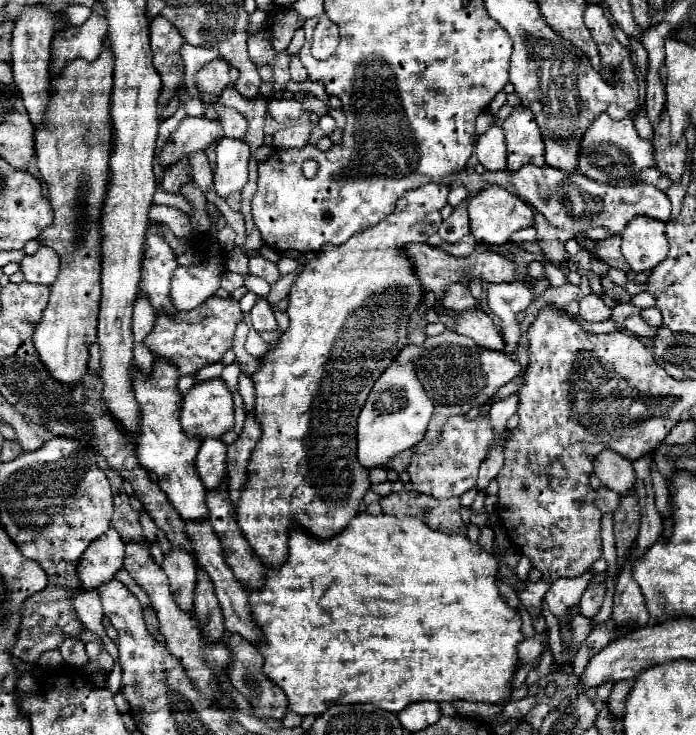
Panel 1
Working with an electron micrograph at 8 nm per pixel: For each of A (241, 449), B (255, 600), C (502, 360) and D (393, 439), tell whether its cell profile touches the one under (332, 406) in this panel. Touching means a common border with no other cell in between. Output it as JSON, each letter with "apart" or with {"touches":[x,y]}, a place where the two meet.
{"A":{"touches":[249,456]},"B":{"touches":[308,531]},"C":{"touches":[398,352]},"D":{"touches":[356,430]}}

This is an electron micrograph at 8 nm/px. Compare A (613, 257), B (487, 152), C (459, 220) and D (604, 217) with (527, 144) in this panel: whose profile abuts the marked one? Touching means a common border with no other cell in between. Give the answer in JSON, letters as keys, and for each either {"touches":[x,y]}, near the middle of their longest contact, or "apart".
{"A":"apart","B":{"touches":[504,145]},"C":"apart","D":{"touches":[526,164]}}

